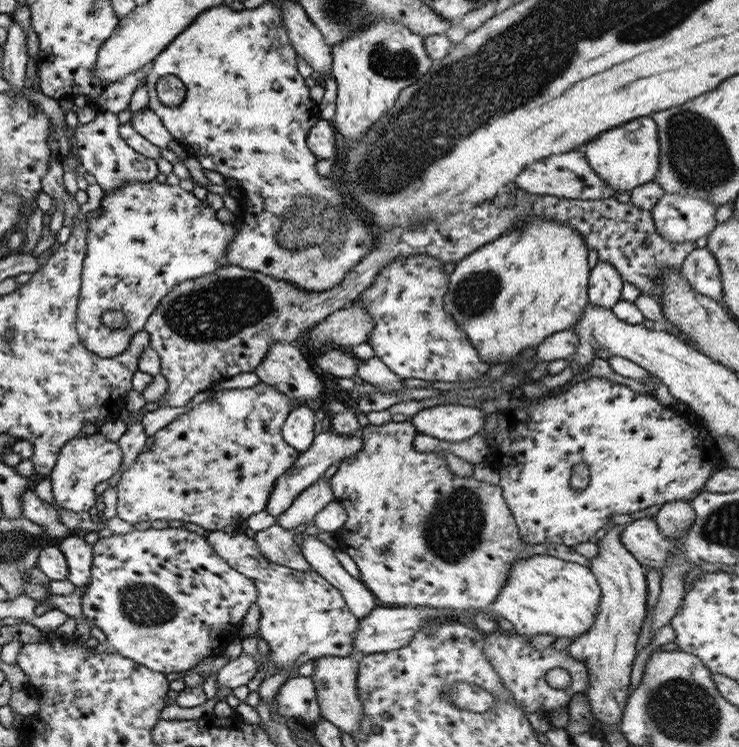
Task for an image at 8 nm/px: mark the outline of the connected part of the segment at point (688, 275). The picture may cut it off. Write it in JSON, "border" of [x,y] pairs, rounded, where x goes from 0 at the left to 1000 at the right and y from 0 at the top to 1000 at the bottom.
{"border":[[[940,329],[922,351],[919,364],[943,394],[977,407],[974,361],[957,331]]]}

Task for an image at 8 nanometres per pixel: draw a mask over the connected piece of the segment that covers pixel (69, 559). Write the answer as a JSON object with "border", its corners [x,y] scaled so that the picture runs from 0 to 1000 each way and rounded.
{"border":[[[96,714],[80,726],[78,735],[91,755],[91,776],[103,786],[114,784],[122,772],[124,730],[112,723],[110,714]]]}

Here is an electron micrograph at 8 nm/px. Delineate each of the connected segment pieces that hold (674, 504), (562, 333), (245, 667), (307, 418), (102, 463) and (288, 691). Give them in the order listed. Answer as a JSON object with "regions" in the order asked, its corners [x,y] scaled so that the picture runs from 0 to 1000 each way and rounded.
{"regions":[[[[913,669],[894,676],[884,695],[894,718],[900,718],[905,723],[919,723],[927,718],[930,707],[938,701],[940,688],[935,676],[930,675],[927,669]]],[[[773,440],[758,442],[736,452],[720,474],[727,474],[727,482],[740,482],[740,485],[762,482],[778,473],[781,461],[783,461],[783,451]]],[[[345,876],[344,881],[326,877],[317,884],[309,885],[302,894],[292,900],[291,918],[296,921],[310,921],[315,924],[322,918],[334,917],[345,901],[350,897],[352,876]]],[[[421,541],[402,544],[388,554],[380,572],[382,589],[395,597],[403,606],[413,605],[425,592],[424,552],[426,545]]],[[[135,581],[108,582],[85,596],[76,610],[76,618],[65,635],[72,669],[88,683],[112,685],[129,675],[129,648],[153,637],[164,622],[164,601],[157,592],[147,592]]],[[[391,904],[378,918],[371,936],[380,960],[406,963],[413,969],[425,969],[433,961],[421,906]]]]}

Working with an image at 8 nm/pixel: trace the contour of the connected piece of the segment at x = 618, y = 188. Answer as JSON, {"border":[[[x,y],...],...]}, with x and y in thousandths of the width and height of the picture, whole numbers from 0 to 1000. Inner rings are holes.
{"border":[[[865,157],[844,163],[790,193],[792,216],[813,244],[834,260],[851,257],[885,241],[890,228],[892,190],[888,166],[881,157]]]}

